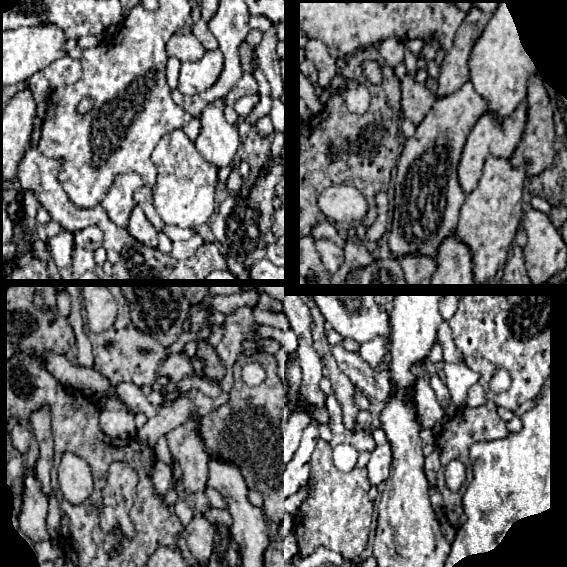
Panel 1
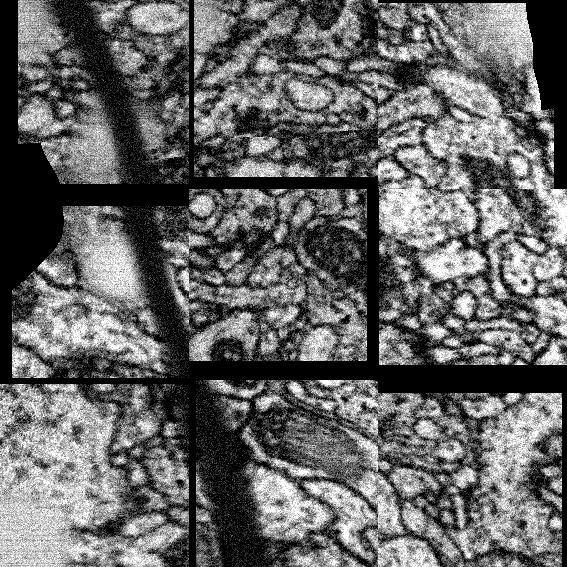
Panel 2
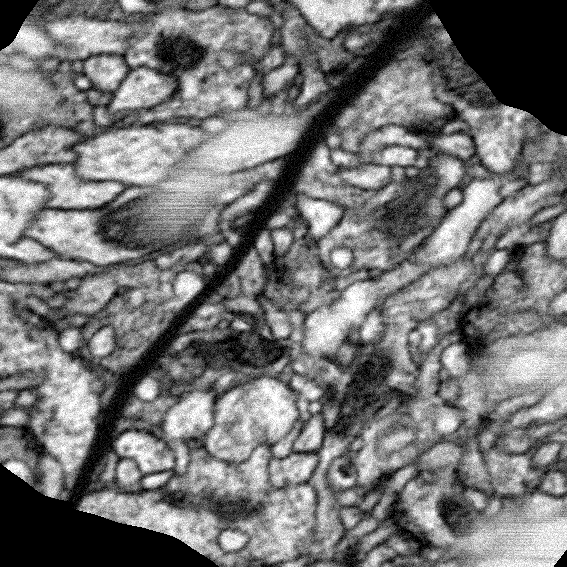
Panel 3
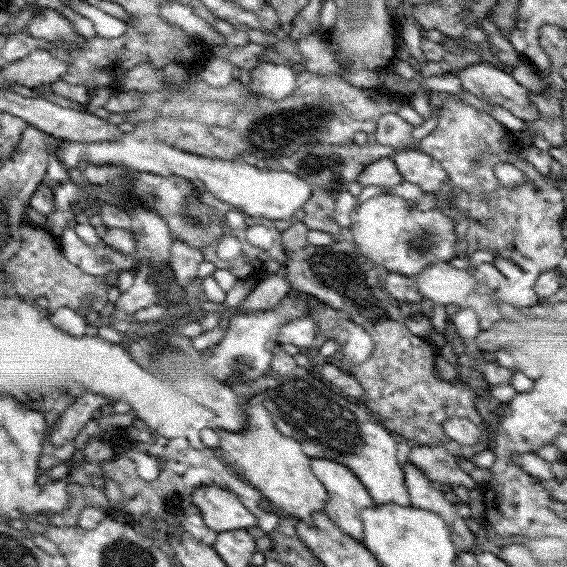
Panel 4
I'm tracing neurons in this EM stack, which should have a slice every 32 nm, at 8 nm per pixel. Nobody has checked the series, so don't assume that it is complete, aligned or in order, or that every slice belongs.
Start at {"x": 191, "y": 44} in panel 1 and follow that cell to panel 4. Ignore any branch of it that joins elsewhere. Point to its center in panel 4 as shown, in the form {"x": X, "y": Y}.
{"x": 548, "y": 285}

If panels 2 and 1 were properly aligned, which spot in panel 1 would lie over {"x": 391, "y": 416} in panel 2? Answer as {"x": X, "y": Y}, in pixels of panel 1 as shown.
{"x": 357, "y": 133}

